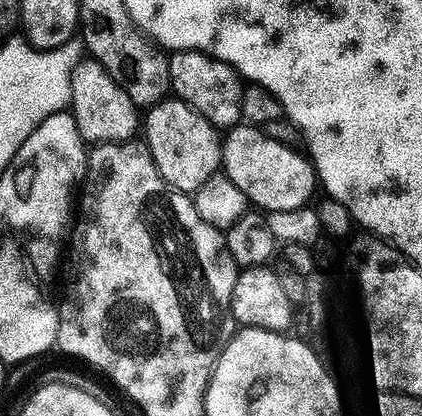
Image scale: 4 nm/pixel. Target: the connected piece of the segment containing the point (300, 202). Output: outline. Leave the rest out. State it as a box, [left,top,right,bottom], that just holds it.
[222,125,318,213]

